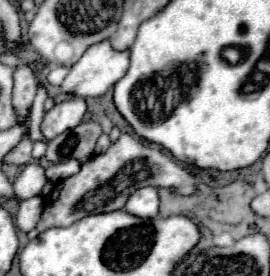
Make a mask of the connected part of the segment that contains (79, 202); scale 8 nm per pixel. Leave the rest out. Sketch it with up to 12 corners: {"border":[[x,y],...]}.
{"border":[[122,134],[60,180],[38,232],[124,208],[138,188],[198,192],[160,148]]}

